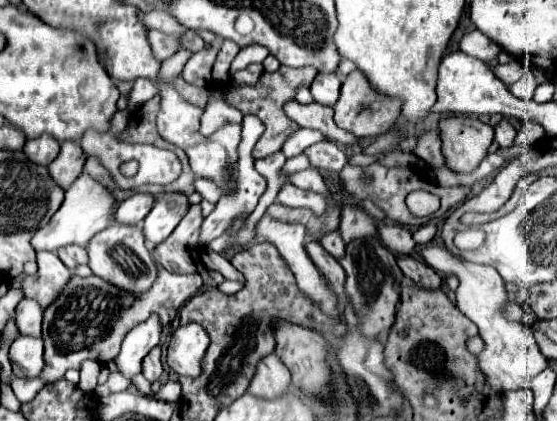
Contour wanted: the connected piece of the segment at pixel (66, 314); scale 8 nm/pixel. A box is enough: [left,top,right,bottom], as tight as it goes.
[40,268,202,384]

